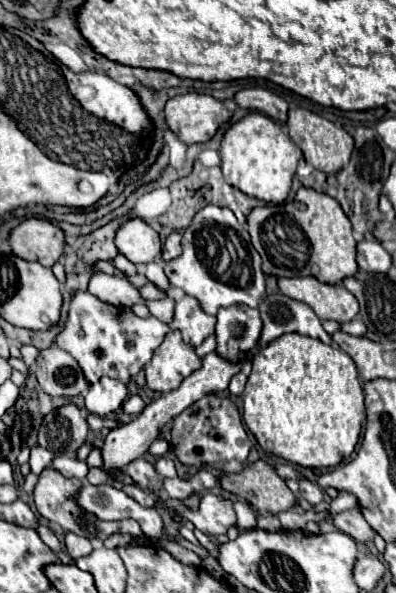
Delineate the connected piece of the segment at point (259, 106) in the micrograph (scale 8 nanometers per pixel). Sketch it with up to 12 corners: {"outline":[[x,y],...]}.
{"outline":[[245,88],[233,98],[277,122],[287,120],[287,102],[265,88]]}

